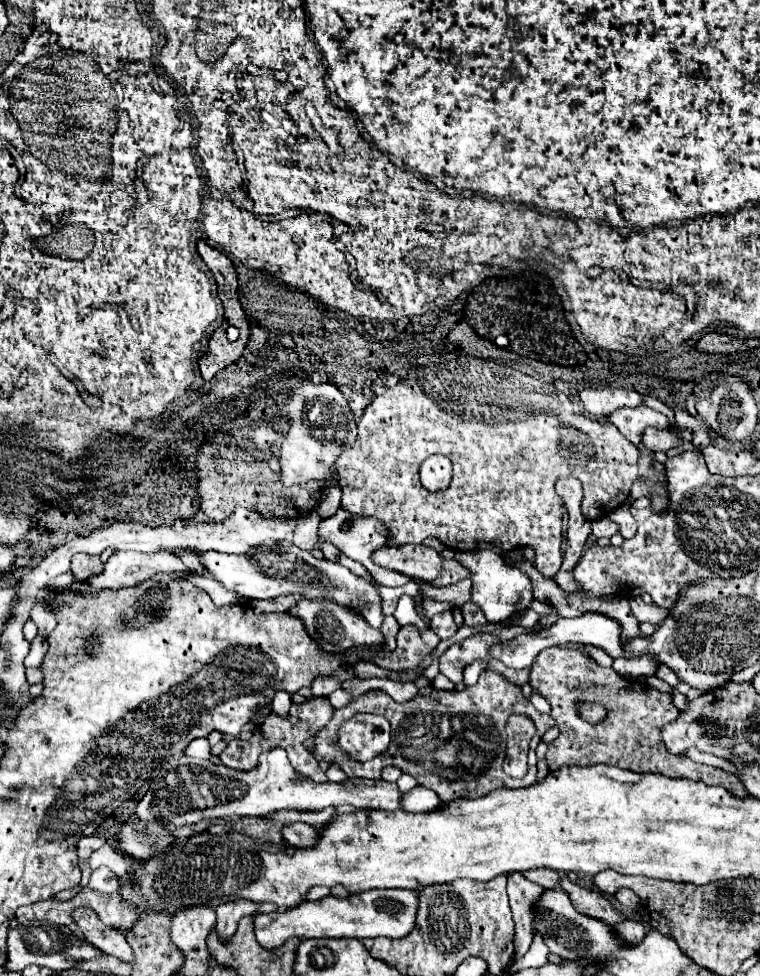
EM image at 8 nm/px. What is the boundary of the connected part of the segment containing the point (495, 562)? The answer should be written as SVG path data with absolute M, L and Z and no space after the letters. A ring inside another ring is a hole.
M490 550L457 551L455 558L462 565L472 570L470 575L472 580L470 602L474 602L474 604L478 604L482 608L488 622L506 620L514 612L528 608L528 604L532 600L532 586L530 586L528 576L524 572L520 572L518 568L504 564L500 554L494 554Z

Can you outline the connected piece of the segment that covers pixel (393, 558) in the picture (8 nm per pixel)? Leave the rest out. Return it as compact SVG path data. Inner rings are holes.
M406 544L384 546L372 554L372 560L382 568L396 570L412 580L436 580L442 574L442 556L434 548Z

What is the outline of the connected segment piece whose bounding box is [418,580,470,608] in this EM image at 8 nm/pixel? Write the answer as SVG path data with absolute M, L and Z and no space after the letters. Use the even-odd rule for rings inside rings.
M460 580L460 584L452 584L446 588L438 588L432 586L428 582L418 582L420 592L424 598L432 598L432 600L440 600L440 602L456 602L456 608L460 608L460 604L464 604L468 600L468 592L470 592L470 580Z

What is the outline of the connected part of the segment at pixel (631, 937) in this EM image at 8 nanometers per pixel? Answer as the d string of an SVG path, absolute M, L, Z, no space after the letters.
M624 920L624 924L616 924L614 930L616 930L626 942L632 942L632 944L640 942L640 940L644 938L644 934L646 934L646 928L644 928L638 920Z

